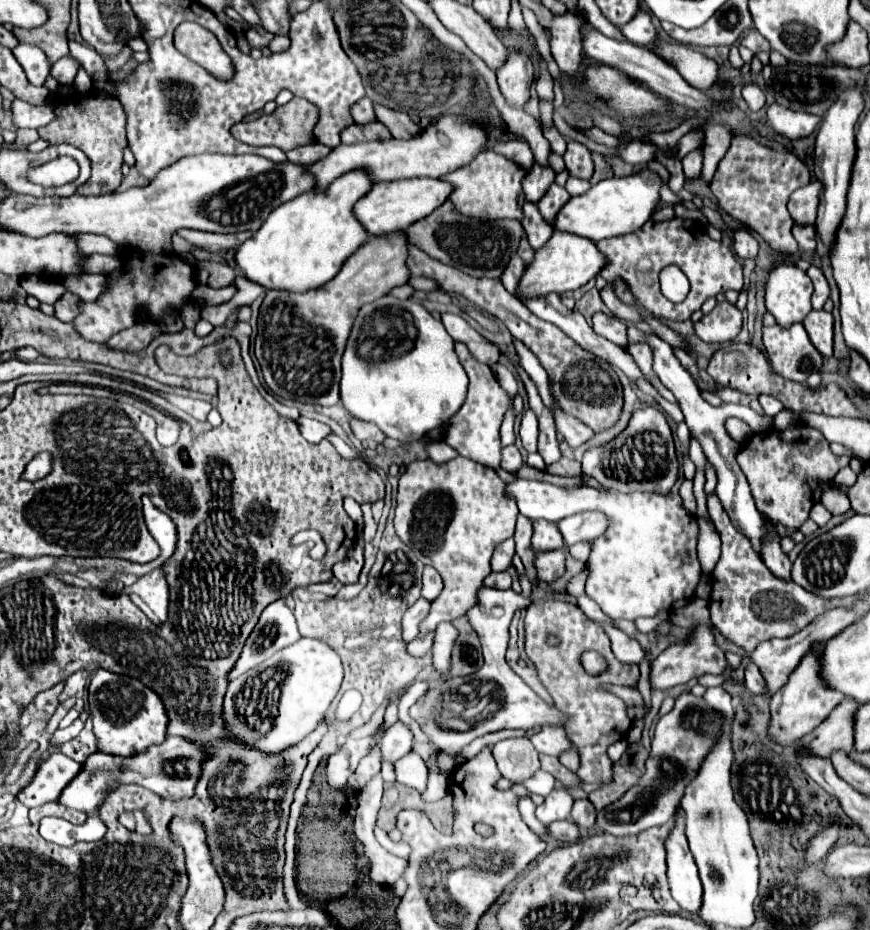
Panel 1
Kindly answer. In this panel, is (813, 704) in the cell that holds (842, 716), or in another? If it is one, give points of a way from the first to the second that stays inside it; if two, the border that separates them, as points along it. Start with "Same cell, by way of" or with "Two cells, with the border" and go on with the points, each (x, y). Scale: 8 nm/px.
Two cells, with the border (791, 750), (798, 743), (798, 740), (807, 736), (810, 732), (814, 731), (814, 728), (822, 724), (834, 711), (834, 708), (842, 704), (845, 697)

